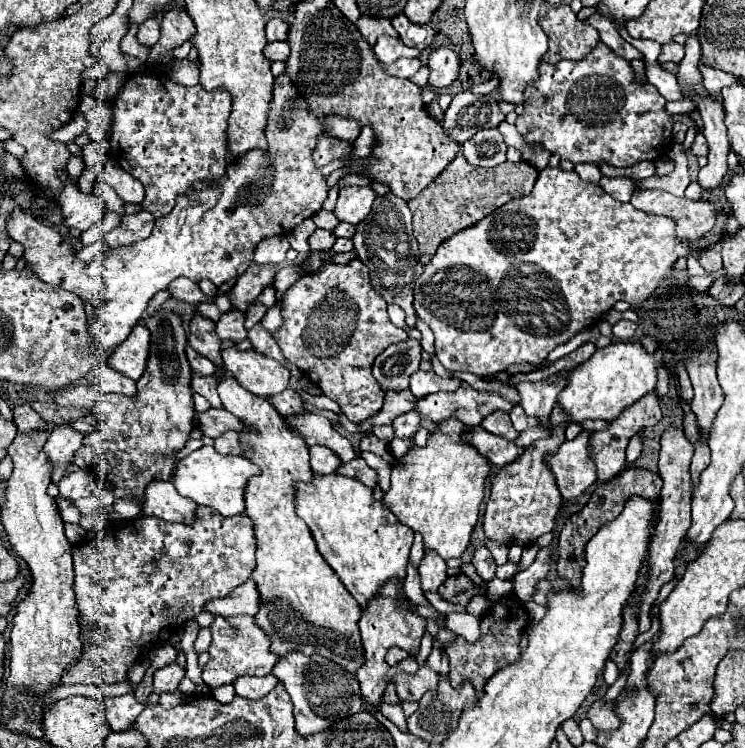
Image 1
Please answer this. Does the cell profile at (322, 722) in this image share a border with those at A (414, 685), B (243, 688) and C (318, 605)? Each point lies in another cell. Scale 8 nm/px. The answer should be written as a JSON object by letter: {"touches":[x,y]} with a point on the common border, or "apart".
{"A":"apart","B":{"touches":[275,676]},"C":{"touches":[320,655]}}

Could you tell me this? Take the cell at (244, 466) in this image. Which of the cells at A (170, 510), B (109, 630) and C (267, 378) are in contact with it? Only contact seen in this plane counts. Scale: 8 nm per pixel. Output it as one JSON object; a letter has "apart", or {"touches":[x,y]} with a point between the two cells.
{"A":{"touches":[181,493]},"B":{"touches":[218,512]},"C":"apart"}

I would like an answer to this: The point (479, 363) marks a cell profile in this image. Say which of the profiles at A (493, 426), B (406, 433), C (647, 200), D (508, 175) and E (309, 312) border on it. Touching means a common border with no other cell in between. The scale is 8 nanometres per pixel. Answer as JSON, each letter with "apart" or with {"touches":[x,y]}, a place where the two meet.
{"A":"apart","B":"apart","C":{"touches":[659,214]},"D":{"touches":[482,218]},"E":"apart"}

